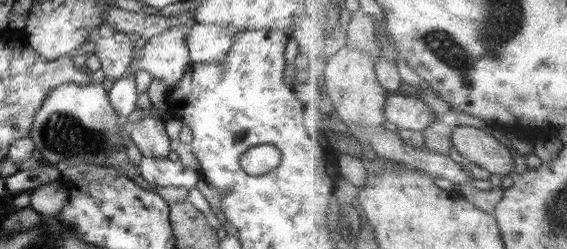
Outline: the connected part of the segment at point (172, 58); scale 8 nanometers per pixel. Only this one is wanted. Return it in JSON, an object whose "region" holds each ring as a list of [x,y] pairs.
{"region":[[[194,22],[183,23],[183,25],[175,26],[173,29],[164,32],[163,34],[149,38],[143,50],[136,52],[138,55],[137,61],[134,61],[134,68],[127,68],[127,74],[145,69],[151,74],[153,79],[163,80],[167,90],[172,88],[178,83],[185,70],[191,68],[190,51],[187,47],[187,36],[190,34],[191,26]]]}

